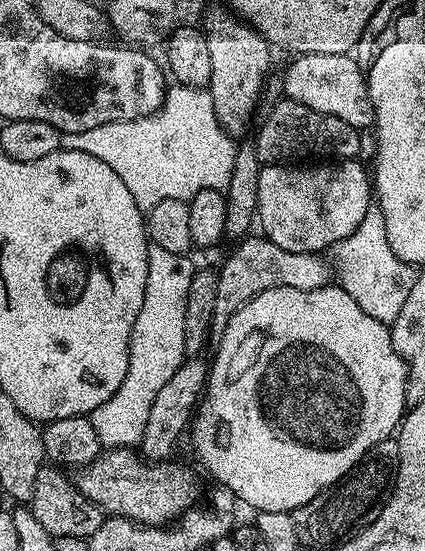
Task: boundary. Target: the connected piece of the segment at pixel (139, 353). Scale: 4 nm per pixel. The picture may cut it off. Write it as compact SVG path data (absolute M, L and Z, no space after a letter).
M149 247L146 290L142 294L142 310L138 310L138 318L134 318L134 330L130 334L130 362L126 378L102 407L90 413L94 430L98 430L98 438L105 449L139 445L154 397L162 391L166 382L170 382L170 378L174 378L174 370L184 364L186 296L190 294L194 271L192 258L188 254L179 256L170 254L170 250Z

